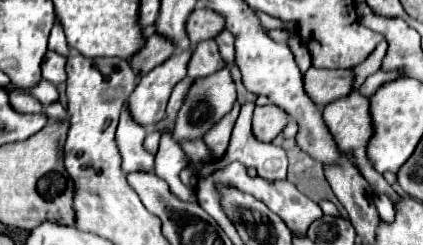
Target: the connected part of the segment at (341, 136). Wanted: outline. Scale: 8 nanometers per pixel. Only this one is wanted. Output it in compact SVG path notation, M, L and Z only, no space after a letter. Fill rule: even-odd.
M350 93L348 97L342 97L342 99L338 99L338 101L328 103L328 105L322 109L322 117L324 117L326 125L330 127L330 133L334 133L334 139L338 141L338 145L342 145L342 151L344 151L344 153L352 151L352 153L354 153L354 157L358 159L358 167L360 167L364 179L370 183L370 187L372 187L378 195L384 193L384 195L392 201L392 205L396 205L398 199L400 199L400 195L386 183L386 179L384 179L380 173L376 173L376 171L372 169L370 161L366 159L366 141L370 139L370 133L372 133L370 113L368 113L368 99L366 99L364 95L360 95L360 93Z

